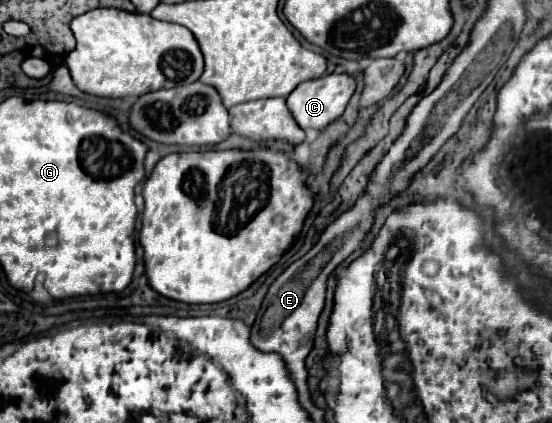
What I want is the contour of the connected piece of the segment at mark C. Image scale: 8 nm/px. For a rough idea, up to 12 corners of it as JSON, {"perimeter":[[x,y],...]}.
{"perimeter":[[329,73],[301,83],[287,107],[301,129],[343,115],[355,79]]}

